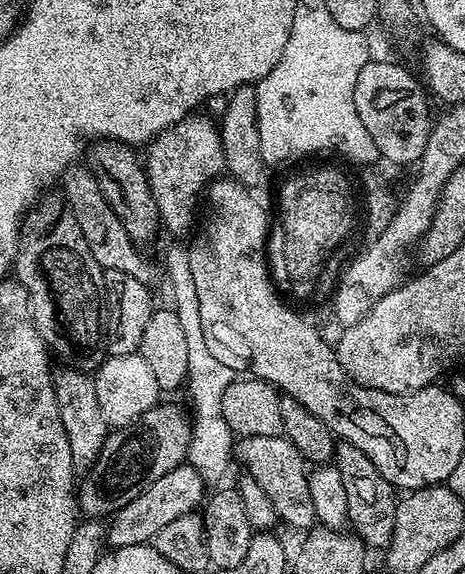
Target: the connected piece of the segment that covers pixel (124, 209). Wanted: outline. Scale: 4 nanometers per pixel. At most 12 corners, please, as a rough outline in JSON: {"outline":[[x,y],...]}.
{"outline":[[121,142],[92,147],[104,205],[134,243],[163,223],[142,159]]}

